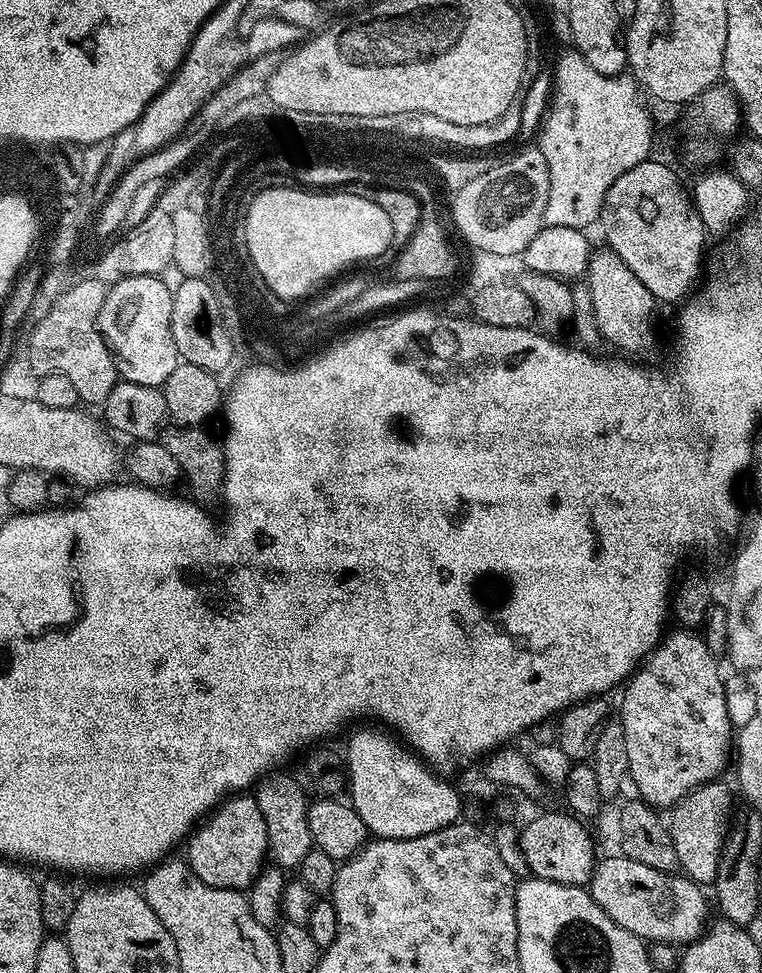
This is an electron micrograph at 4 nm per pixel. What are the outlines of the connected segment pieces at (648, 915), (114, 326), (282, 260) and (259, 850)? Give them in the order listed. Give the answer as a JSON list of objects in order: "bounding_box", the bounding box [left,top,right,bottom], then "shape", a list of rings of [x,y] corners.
[{"bounding_box":[590,856,709,946],"shape":[[[629,856],[606,857],[592,869],[590,881],[592,900],[603,910],[622,930],[630,930],[639,940],[670,944],[673,946],[687,946],[700,939],[709,923],[708,904],[704,901],[701,885],[689,880],[683,874],[659,872],[650,866],[642,866],[642,862],[634,862]]]},{"bounding_box":[96,276,181,388],"shape":[[[131,276],[122,278],[119,288],[110,292],[108,303],[104,305],[103,315],[96,324],[116,358],[116,371],[120,380],[138,382],[142,386],[160,388],[170,378],[170,373],[181,363],[179,351],[175,348],[174,336],[171,333],[171,306],[173,292],[168,289],[159,276]]]},{"bounding_box":[243,188,392,296],"shape":[[[268,188],[265,192],[257,191],[255,193],[254,202],[247,205],[248,217],[243,217],[243,223],[246,228],[245,244],[249,248],[249,256],[256,256],[255,264],[262,266],[264,276],[272,283],[272,288],[278,290],[278,295],[296,296],[298,290],[306,287],[306,282],[311,280],[320,280],[322,274],[327,271],[332,272],[338,270],[343,273],[345,270],[351,269],[351,264],[356,264],[359,260],[372,260],[375,256],[380,256],[384,251],[392,248],[392,231],[390,230],[390,218],[386,218],[382,206],[378,206],[367,195],[359,196],[356,192],[344,192],[348,190],[306,190],[303,192],[300,188]]]},{"bounding_box":[187,795,270,889],"shape":[[[255,795],[229,796],[188,837],[187,848],[188,867],[194,870],[194,874],[198,874],[198,878],[202,878],[202,882],[206,882],[206,886],[251,889],[270,856],[266,818],[262,818],[262,810],[258,810]]]}]

